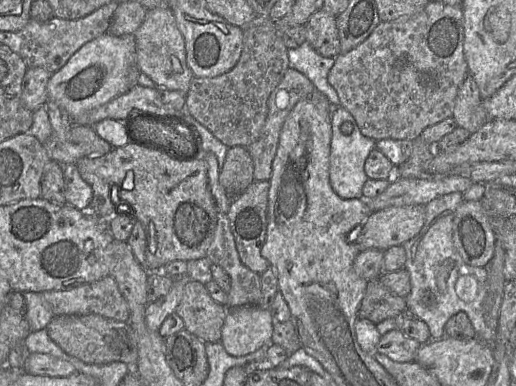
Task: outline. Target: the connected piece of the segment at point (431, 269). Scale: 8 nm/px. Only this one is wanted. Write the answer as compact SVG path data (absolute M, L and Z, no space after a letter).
M454 192L435 198L425 205L425 221L420 232L402 246L406 252L404 268L410 275L411 290L406 304L412 315L425 322L432 340L445 337L445 324L459 312L467 314L476 337L493 344L497 330L488 327L485 320L485 300L488 293L488 271L466 264L453 242L453 220L463 194Z

